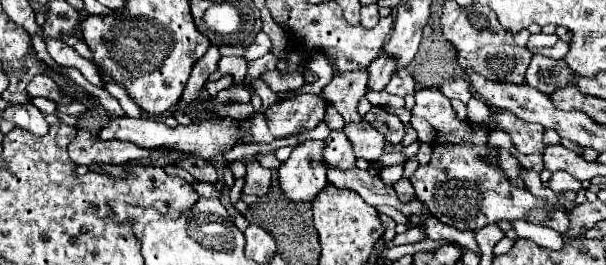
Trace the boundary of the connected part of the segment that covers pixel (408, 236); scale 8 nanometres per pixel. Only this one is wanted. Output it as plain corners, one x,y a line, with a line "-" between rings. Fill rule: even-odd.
411,227
411,229
407,229
403,235
397,235
393,241
389,241
387,247
405,245
405,243
417,243
417,241
421,241
421,239
425,239
423,229
421,229
421,227

